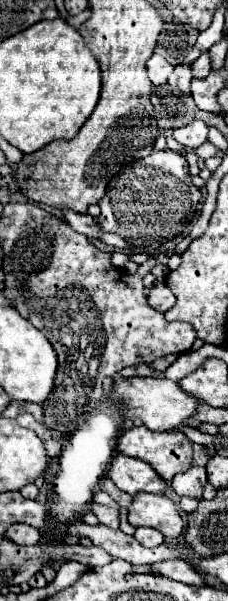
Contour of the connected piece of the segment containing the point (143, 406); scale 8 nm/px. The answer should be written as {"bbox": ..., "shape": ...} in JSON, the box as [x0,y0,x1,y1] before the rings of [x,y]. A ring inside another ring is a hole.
{"bbox":[113,376,203,432],"shape":[[[117,376],[113,382],[113,390],[117,398],[121,400],[121,412],[125,418],[141,418],[141,422],[155,432],[163,430],[175,430],[175,428],[185,428],[187,418],[191,418],[197,408],[203,404],[201,400],[195,400],[191,394],[181,390],[177,382],[167,380],[165,376],[151,376],[151,378],[123,378]]]}

